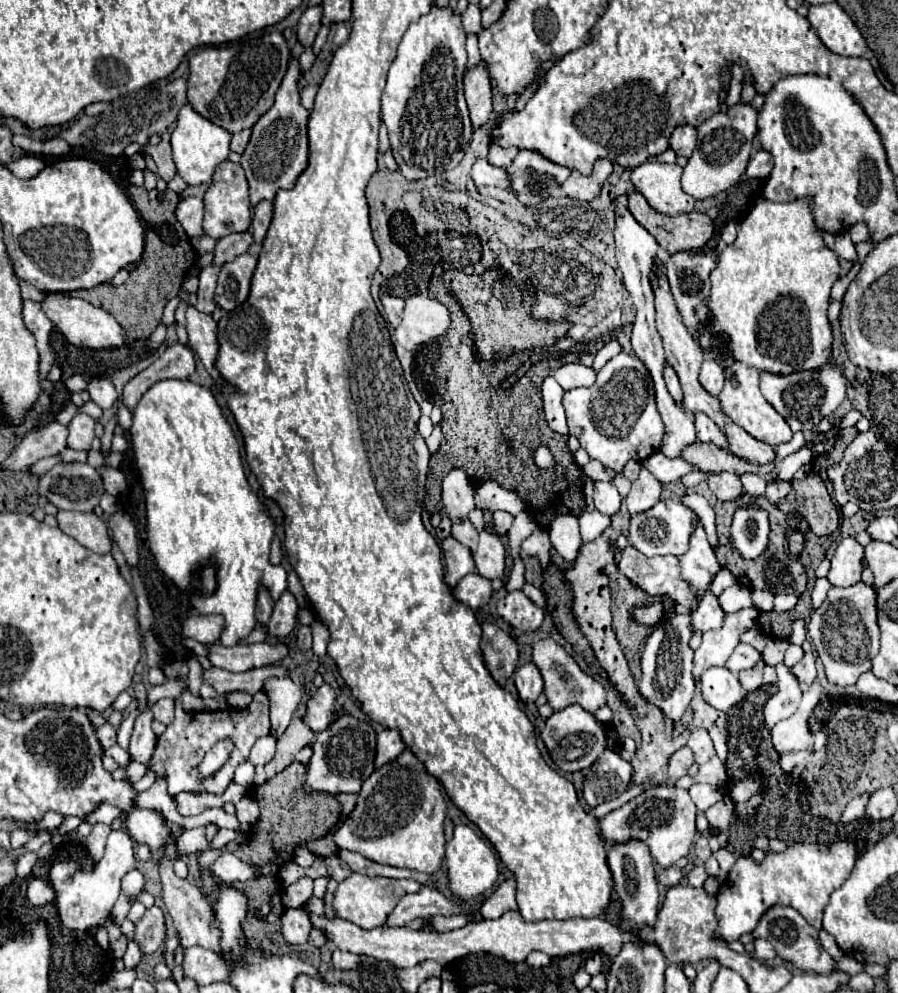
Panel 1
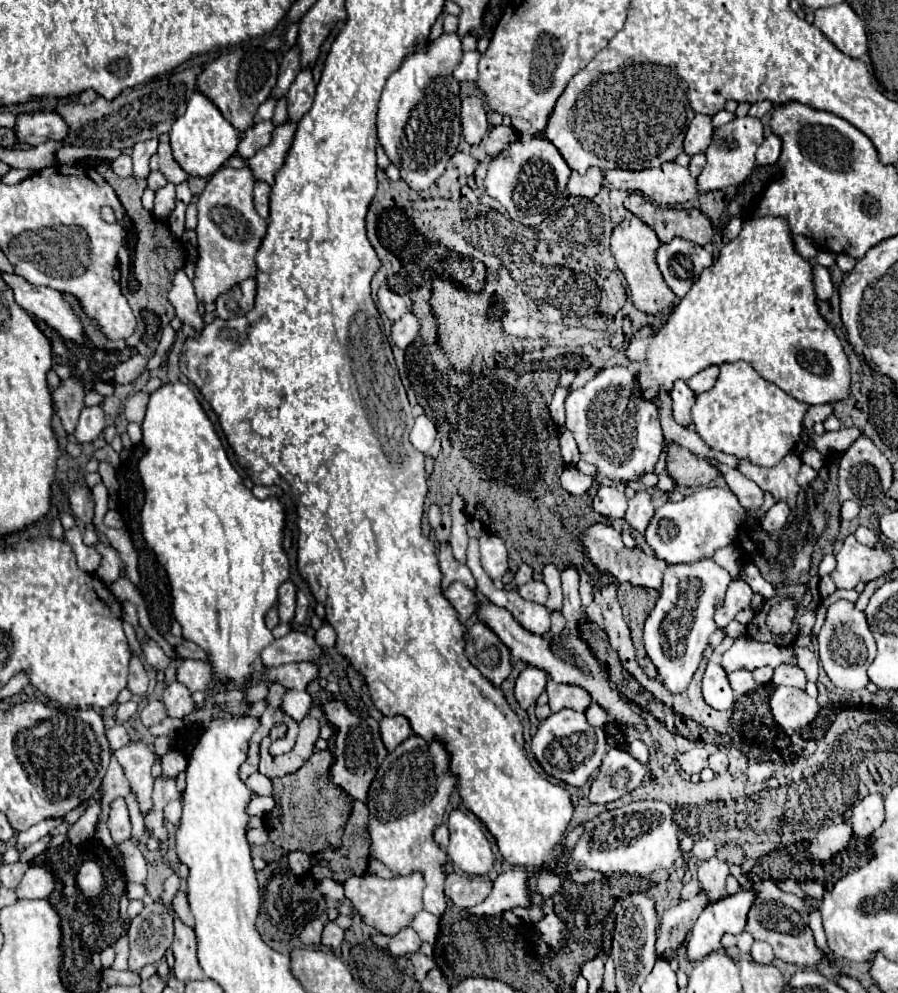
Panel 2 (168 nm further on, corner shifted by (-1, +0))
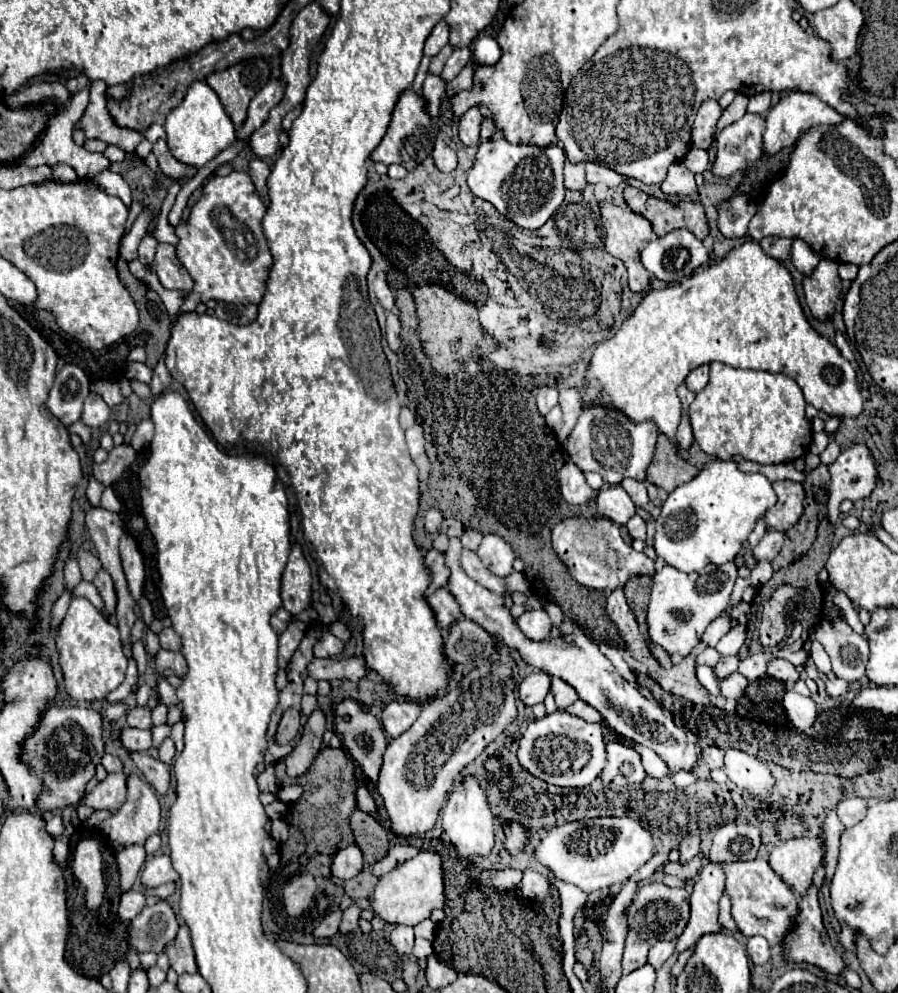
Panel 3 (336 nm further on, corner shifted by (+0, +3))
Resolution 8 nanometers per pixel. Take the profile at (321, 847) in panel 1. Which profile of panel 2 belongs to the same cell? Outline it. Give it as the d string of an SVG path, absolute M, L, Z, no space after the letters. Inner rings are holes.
M354 800L352 802L352 814L346 822L342 844L338 848L326 846L320 850L326 864L314 864L310 870L310 876L320 882L324 878L332 878L336 882L346 882L352 874L364 874L368 866L368 846L370 838L366 832L368 824L368 808L364 802Z

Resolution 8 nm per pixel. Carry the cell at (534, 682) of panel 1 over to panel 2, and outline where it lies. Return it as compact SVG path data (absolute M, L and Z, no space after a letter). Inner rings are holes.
M526 666L520 672L520 676L516 678L516 690L514 690L514 694L516 694L518 704L524 710L536 704L538 696L546 688L546 678L548 678L548 674L544 670L540 670L540 668L536 668L536 666Z

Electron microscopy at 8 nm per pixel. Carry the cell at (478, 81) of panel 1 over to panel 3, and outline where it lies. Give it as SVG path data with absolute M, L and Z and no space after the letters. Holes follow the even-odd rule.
M471 107L461 119L459 119L459 141L469 147L469 145L479 145L479 127L481 127L483 115L479 113L477 107Z

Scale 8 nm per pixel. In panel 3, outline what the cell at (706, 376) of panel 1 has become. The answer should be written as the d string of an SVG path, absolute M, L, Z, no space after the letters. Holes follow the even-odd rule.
M701 365L697 369L693 369L687 379L685 379L685 385L693 391L693 393L699 393L709 381L709 365Z

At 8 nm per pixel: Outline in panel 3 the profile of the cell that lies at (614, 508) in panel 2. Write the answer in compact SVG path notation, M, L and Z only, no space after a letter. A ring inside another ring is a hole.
M603 485L597 495L597 513L617 525L625 525L637 511L621 485Z

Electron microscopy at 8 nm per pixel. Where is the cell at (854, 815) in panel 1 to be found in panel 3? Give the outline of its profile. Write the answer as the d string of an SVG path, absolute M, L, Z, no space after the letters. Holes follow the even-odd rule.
M819 837L789 839L769 855L771 869L799 895L803 895L823 859L823 841Z

